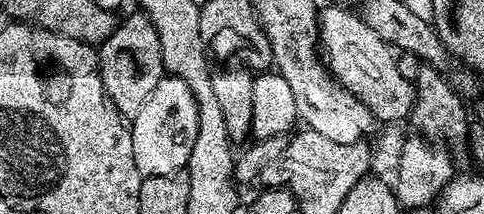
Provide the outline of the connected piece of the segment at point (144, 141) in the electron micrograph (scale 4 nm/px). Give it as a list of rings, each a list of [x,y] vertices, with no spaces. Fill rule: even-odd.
[[[162,76],[159,86],[151,90],[151,98],[143,102],[143,110],[139,110],[139,114],[131,120],[131,150],[135,150],[135,166],[139,166],[142,177],[175,174],[188,169],[191,148],[195,146],[198,134],[199,110],[187,82],[183,82],[177,76]]]

